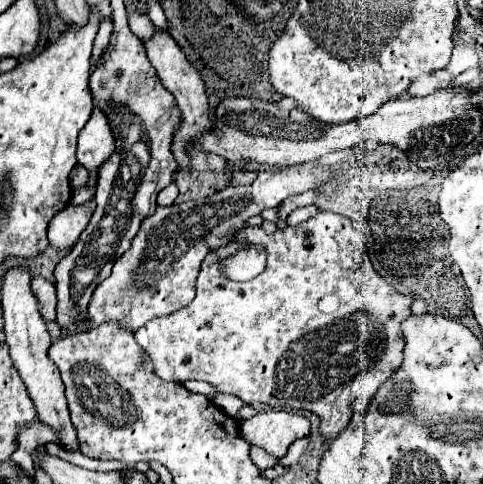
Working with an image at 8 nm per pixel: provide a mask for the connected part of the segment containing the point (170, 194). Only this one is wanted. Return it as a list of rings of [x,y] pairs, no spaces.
[[[170,183],[164,191],[158,193],[158,205],[160,205],[160,207],[164,207],[164,205],[172,205],[174,199],[176,199],[176,195],[178,195],[178,189],[176,189],[174,183]]]

